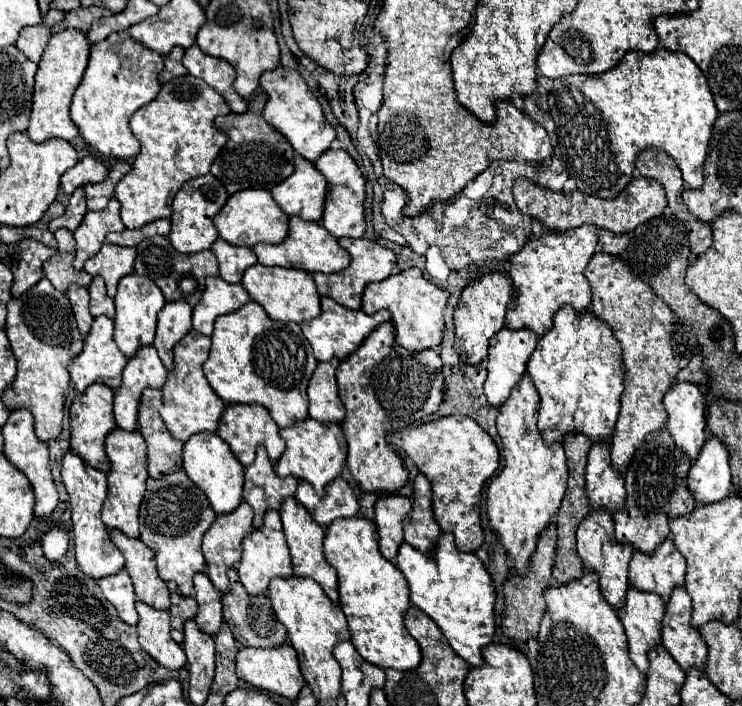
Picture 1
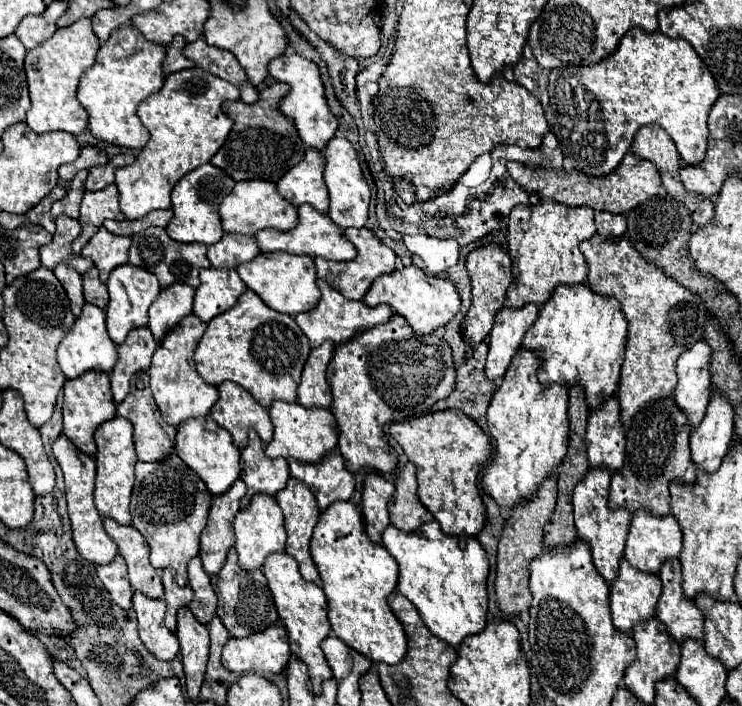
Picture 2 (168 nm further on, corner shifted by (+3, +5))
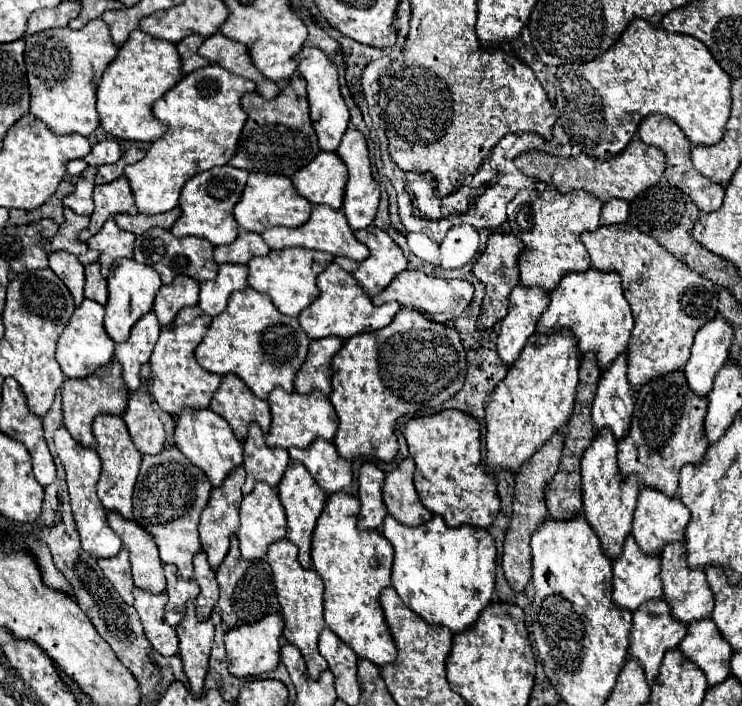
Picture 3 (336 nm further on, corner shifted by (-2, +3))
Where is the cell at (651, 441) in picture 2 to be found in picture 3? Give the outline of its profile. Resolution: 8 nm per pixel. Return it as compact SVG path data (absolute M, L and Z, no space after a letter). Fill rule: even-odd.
M683 369L659 375L645 383L637 391L631 427L619 441L619 469L623 477L627 477L627 473L637 473L643 485L655 487L667 495L675 495L681 467L687 463L697 465L709 447L703 429L705 413L707 397L699 397L689 389ZM665 451L669 453L667 457L663 457Z

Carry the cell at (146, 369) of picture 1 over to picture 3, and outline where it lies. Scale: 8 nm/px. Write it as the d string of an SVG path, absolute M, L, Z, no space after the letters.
M153 311L143 315L139 323L131 329L131 337L115 345L115 357L123 367L123 379L129 387L129 391L135 391L139 387L139 369L143 363L149 363L149 357L153 353L153 345L157 343L161 325Z

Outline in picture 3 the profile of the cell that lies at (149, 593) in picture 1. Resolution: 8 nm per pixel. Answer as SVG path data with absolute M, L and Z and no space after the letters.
M109 511L107 521L109 527L121 537L123 547L129 551L135 585L149 593L163 593L163 563L159 561L159 553L151 535L147 535L147 531L143 531L133 519L125 519L117 511Z

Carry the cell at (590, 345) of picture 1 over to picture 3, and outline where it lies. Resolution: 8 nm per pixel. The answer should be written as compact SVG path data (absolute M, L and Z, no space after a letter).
M587 269L583 273L565 273L559 285L551 291L551 303L543 311L537 331L539 333L557 333L561 329L571 329L579 341L579 351L595 351L599 367L605 369L611 361L627 349L631 329L633 329L633 315L629 303L621 289L621 277L617 271L601 271L601 269Z

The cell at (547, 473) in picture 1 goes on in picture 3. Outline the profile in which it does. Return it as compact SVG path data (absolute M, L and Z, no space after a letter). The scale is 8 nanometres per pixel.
M569 329L549 335L533 333L527 339L519 359L509 367L505 379L485 401L485 461L491 469L519 471L541 443L567 423L575 403L579 361L581 353L577 351L577 339Z

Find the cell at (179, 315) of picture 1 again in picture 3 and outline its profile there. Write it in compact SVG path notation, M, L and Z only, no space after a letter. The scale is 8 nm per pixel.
M177 275L169 285L163 285L157 291L153 311L159 323L167 325L171 323L171 319L175 319L181 307L197 305L197 297L199 297L199 281L187 275Z

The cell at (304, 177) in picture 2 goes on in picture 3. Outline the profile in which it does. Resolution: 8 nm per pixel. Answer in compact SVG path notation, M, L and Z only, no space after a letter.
M321 151L303 171L293 175L293 185L311 203L325 203L333 209L341 209L345 185L347 185L347 167L337 153Z

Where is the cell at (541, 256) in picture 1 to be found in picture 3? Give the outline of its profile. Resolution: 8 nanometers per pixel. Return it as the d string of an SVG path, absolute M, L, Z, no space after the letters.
M547 187L545 191L521 189L513 197L513 201L507 205L507 217L511 231L525 243L525 249L519 257L521 283L525 287L541 287L551 291L565 273L587 271L591 267L589 253L579 235L599 227L601 205L603 203L587 191L559 193L555 187Z

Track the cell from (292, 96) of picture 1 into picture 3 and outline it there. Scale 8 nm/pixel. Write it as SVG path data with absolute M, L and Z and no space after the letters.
M305 47L297 55L299 61L299 73L307 81L307 93L309 93L309 109L311 109L311 121L315 127L315 133L319 137L319 147L323 151L335 151L341 143L341 137L349 125L349 109L341 97L339 91L339 75L337 65L317 47Z

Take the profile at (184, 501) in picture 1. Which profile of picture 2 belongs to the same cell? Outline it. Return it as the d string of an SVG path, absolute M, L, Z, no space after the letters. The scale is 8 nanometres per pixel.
M176 453L156 463L136 463L136 485L130 501L132 525L144 535L150 545L152 567L172 567L176 571L176 583L180 587L188 583L188 561L200 551L200 533L208 523L210 501L212 495L202 479L194 471L190 471Z

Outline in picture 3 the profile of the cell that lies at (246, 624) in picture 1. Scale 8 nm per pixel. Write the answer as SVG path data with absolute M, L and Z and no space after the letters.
M231 535L231 549L229 549L227 557L223 559L223 563L215 569L215 573L217 573L217 581L219 581L219 589L221 589L215 611L221 615L221 619L225 621L227 627L235 627L241 623L253 623L253 621L263 619L269 613L279 611L275 585L271 583L273 573L271 573L267 559L253 559L253 561L243 559L239 555L237 535Z

